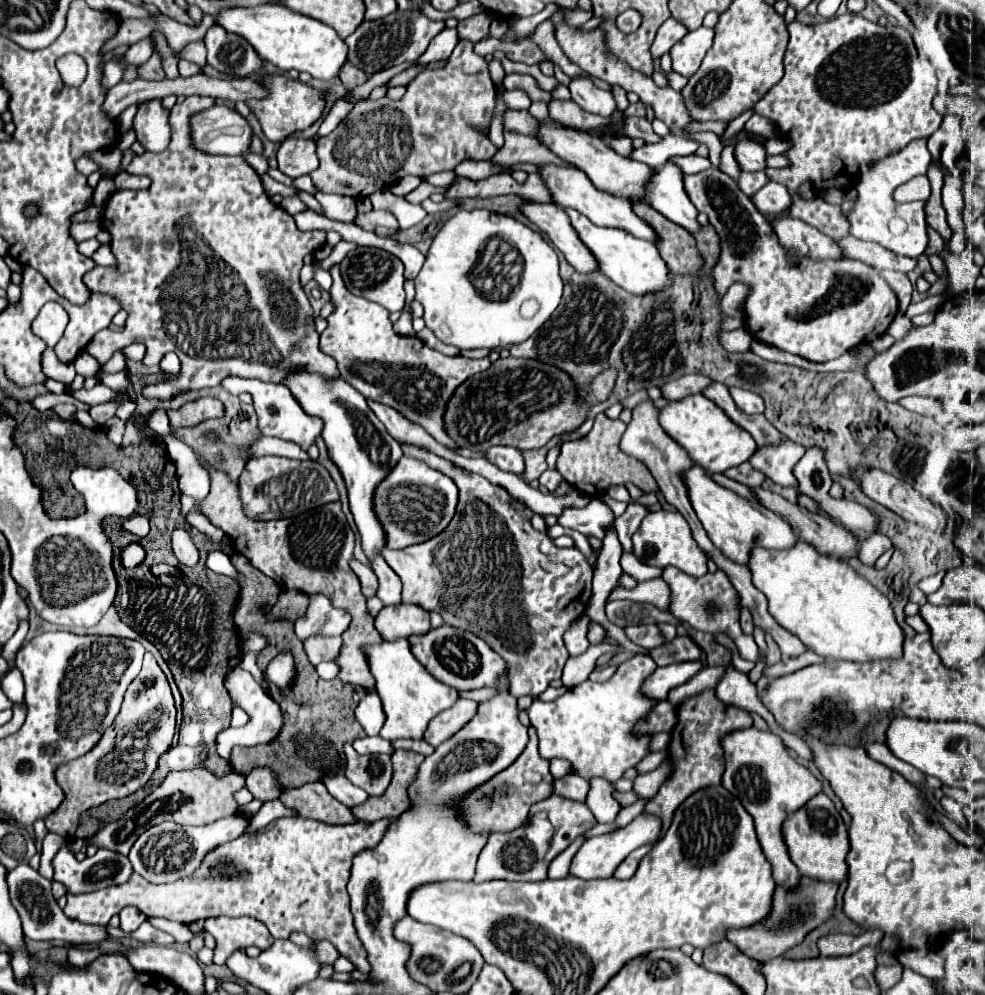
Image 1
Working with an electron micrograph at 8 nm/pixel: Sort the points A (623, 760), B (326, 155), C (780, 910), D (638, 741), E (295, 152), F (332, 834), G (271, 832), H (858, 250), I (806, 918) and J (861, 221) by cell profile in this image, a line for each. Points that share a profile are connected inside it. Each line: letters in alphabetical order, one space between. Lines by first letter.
A D
B
C I
E
F G
H
J

